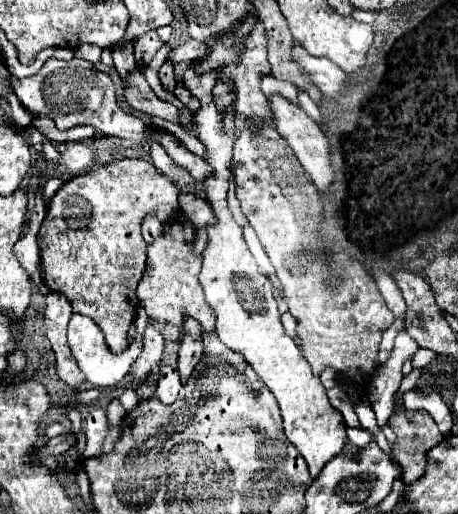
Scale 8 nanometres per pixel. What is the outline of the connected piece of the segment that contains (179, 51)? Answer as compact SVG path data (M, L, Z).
M189 39L184 44L174 48L168 54L167 60L172 62L192 62L198 58L208 56L210 49L201 41Z

